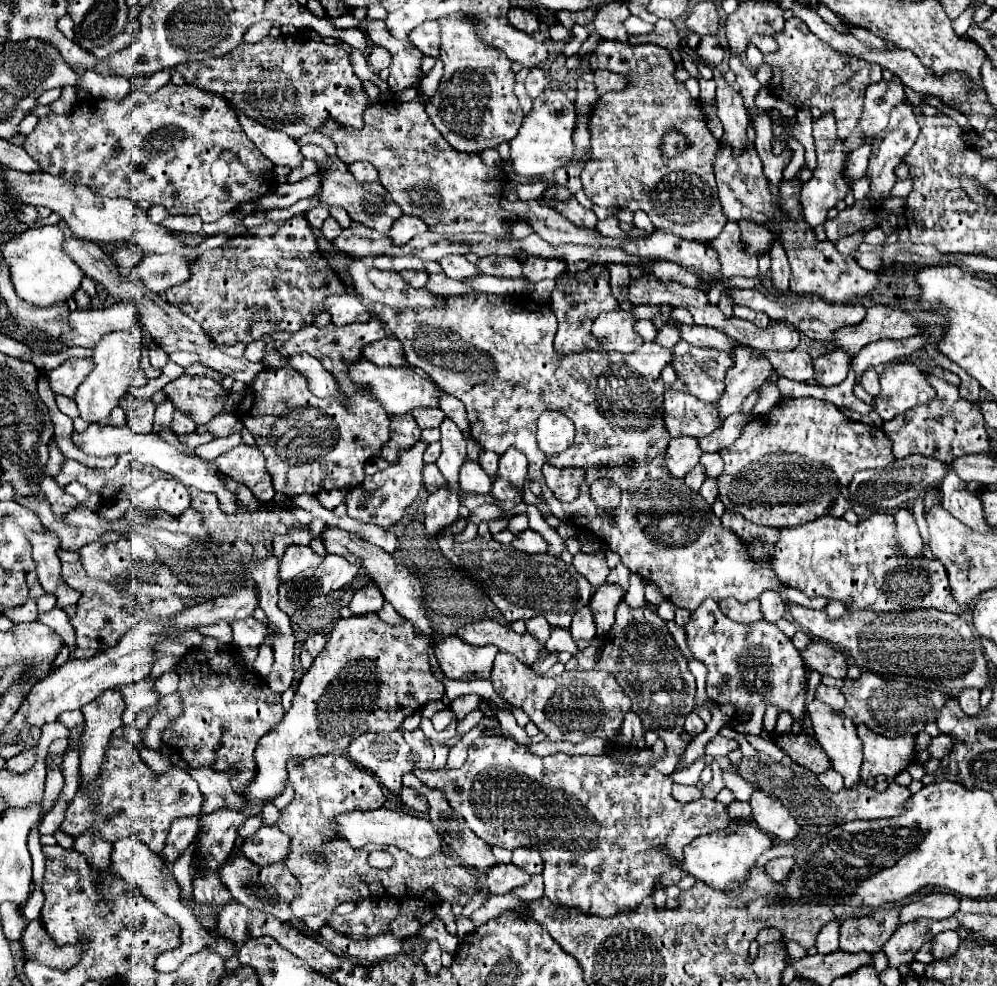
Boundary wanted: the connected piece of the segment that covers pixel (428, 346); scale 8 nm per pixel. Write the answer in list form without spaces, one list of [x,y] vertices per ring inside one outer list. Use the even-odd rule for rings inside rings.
[[[479,293],[449,297],[445,307],[431,309],[431,313],[425,315],[429,325],[413,327],[403,313],[397,313],[397,319],[393,317],[389,327],[393,327],[393,333],[401,339],[409,363],[423,369],[441,387],[441,391],[465,403],[471,437],[483,449],[491,449],[497,455],[503,455],[507,447],[523,451],[529,461],[529,475],[541,483],[543,463],[551,463],[553,467],[581,467],[585,473],[591,473],[591,477],[609,477],[619,481],[625,491],[617,509],[603,513],[589,499],[589,491],[581,491],[577,501],[565,503],[565,521],[569,523],[571,519],[573,525],[581,531],[591,531],[599,541],[611,547],[611,551],[621,555],[621,561],[629,571],[639,573],[645,581],[655,583],[663,597],[675,607],[695,611],[707,597],[715,601],[735,597],[737,601],[747,603],[751,599],[759,599],[765,589],[781,591],[789,587],[777,579],[771,567],[751,559],[741,537],[721,525],[699,491],[687,489],[683,481],[669,475],[669,469],[665,467],[665,449],[671,437],[663,421],[665,385],[661,379],[663,367],[673,359],[669,349],[657,343],[643,343],[641,351],[635,351],[633,355],[609,355],[595,349],[571,355],[557,353],[553,347],[553,337],[557,333],[555,313],[549,309],[549,305],[535,305],[527,297],[515,295]],[[543,411],[559,411],[575,425],[577,439],[573,447],[557,455],[557,461],[553,461],[553,457],[545,457],[535,441],[537,417]]]

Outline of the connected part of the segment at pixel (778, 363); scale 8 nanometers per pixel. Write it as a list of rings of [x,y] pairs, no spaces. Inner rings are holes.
[[[767,351],[767,359],[773,363],[777,375],[793,379],[793,381],[811,381],[813,379],[813,359],[805,351],[789,351],[789,353],[775,353]]]

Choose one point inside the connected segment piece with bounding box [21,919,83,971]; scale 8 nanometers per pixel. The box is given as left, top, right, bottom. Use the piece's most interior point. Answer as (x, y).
(36, 943)

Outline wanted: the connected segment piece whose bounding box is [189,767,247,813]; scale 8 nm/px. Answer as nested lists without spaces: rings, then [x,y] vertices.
[[[209,767],[201,769],[189,769],[189,775],[199,783],[201,793],[205,795],[203,813],[213,813],[219,809],[235,809],[241,811],[247,805],[247,799],[241,793],[235,793],[229,779],[235,775],[235,771],[217,773]]]

